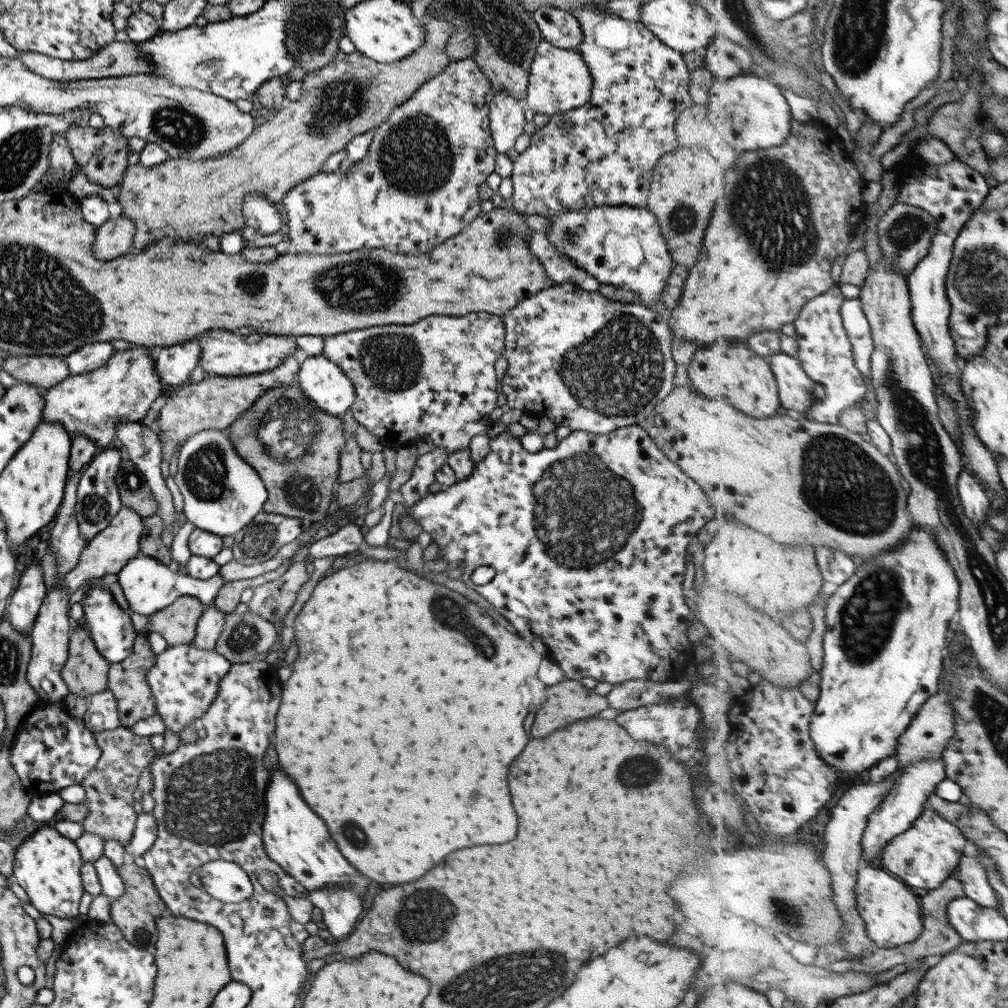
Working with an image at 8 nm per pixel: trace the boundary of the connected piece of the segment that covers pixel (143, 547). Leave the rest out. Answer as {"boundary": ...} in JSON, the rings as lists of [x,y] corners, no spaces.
{"boundary":[[[156,514],[144,517],[145,525],[140,539],[140,550],[143,556],[151,556],[162,564],[172,566],[172,554],[162,543],[163,520]]]}

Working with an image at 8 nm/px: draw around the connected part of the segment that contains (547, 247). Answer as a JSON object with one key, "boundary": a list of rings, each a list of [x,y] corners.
{"boundary":[[[530,230],[528,235],[528,248],[532,254],[538,258],[539,262],[544,266],[548,277],[554,283],[570,282],[579,286],[582,290],[597,291],[600,281],[587,274],[582,268],[572,264],[562,253],[559,253],[546,238],[546,234]]]}

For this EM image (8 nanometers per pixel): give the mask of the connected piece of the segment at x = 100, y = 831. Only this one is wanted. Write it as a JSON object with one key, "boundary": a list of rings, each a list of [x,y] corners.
{"boundary":[[[122,726],[115,730],[96,732],[94,737],[96,746],[100,748],[100,759],[81,782],[85,790],[82,803],[89,808],[88,817],[81,823],[82,830],[100,836],[105,842],[110,839],[119,840],[126,848],[137,822],[137,813],[132,805],[134,790],[140,780],[140,774],[153,762],[158,751],[154,750],[148,737],[136,736]]]}

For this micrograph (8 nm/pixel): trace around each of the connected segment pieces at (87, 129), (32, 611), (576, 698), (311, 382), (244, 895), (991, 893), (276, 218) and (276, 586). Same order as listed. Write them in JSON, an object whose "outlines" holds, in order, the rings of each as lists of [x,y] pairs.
{"outlines":[[[[70,125],[65,132],[65,139],[71,148],[75,162],[79,164],[80,173],[84,173],[94,184],[108,188],[118,187],[121,183],[124,171],[130,166],[128,155],[132,153],[126,144],[127,139],[119,132],[114,132],[109,126],[105,126],[102,132],[90,125]]],[[[32,556],[22,573],[18,588],[9,598],[9,603],[5,608],[5,617],[16,630],[30,637],[31,628],[46,595],[40,561],[36,563],[36,558]]],[[[566,679],[564,682],[558,682],[552,686],[546,688],[546,706],[542,706],[538,710],[538,716],[534,720],[534,726],[530,728],[530,734],[534,738],[544,738],[548,736],[550,732],[566,726],[566,724],[572,724],[580,718],[585,719],[590,717],[596,717],[598,713],[610,708],[610,703],[604,696],[599,696],[594,690],[588,690],[584,688],[579,681]]],[[[323,353],[307,357],[296,378],[304,396],[328,414],[340,416],[356,400],[352,381]]],[[[213,860],[196,869],[203,890],[215,901],[234,903],[247,900],[255,892],[248,873],[235,862]]],[[[964,854],[954,875],[963,880],[968,897],[987,908],[1002,910],[1001,897],[992,886],[986,867],[978,858]]],[[[249,192],[242,205],[245,227],[254,228],[256,231],[270,236],[280,231],[284,226],[283,212],[275,205],[277,204],[266,199],[265,194]]],[[[303,559],[297,560],[280,578],[254,587],[253,597],[248,603],[249,611],[280,625],[296,602],[300,588],[310,580],[311,574],[306,571],[305,565]]]]}

